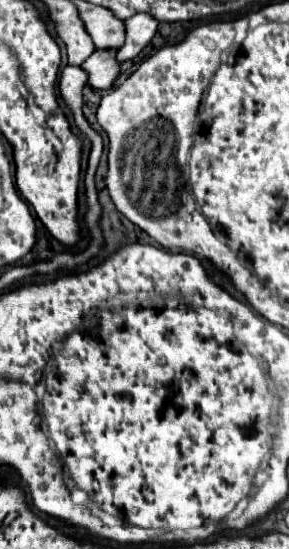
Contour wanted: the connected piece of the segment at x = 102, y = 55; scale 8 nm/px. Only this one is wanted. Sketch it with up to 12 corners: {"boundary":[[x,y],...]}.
{"boundary":[[116,50],[94,52],[82,68],[88,86],[108,90],[120,66]]}

